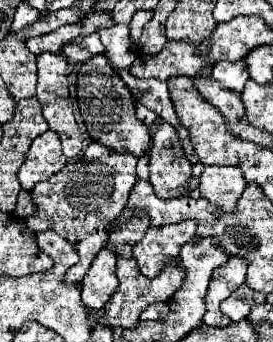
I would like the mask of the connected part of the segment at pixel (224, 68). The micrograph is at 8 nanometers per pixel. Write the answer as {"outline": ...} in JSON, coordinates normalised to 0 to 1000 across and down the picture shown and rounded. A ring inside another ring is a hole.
{"outline":[[[810,178],[780,190],[780,231],[795,231],[824,260],[846,266],[890,266],[890,249],[912,231],[912,213],[897,202],[897,178],[868,178],[868,184],[839,184],[839,178]]]}

